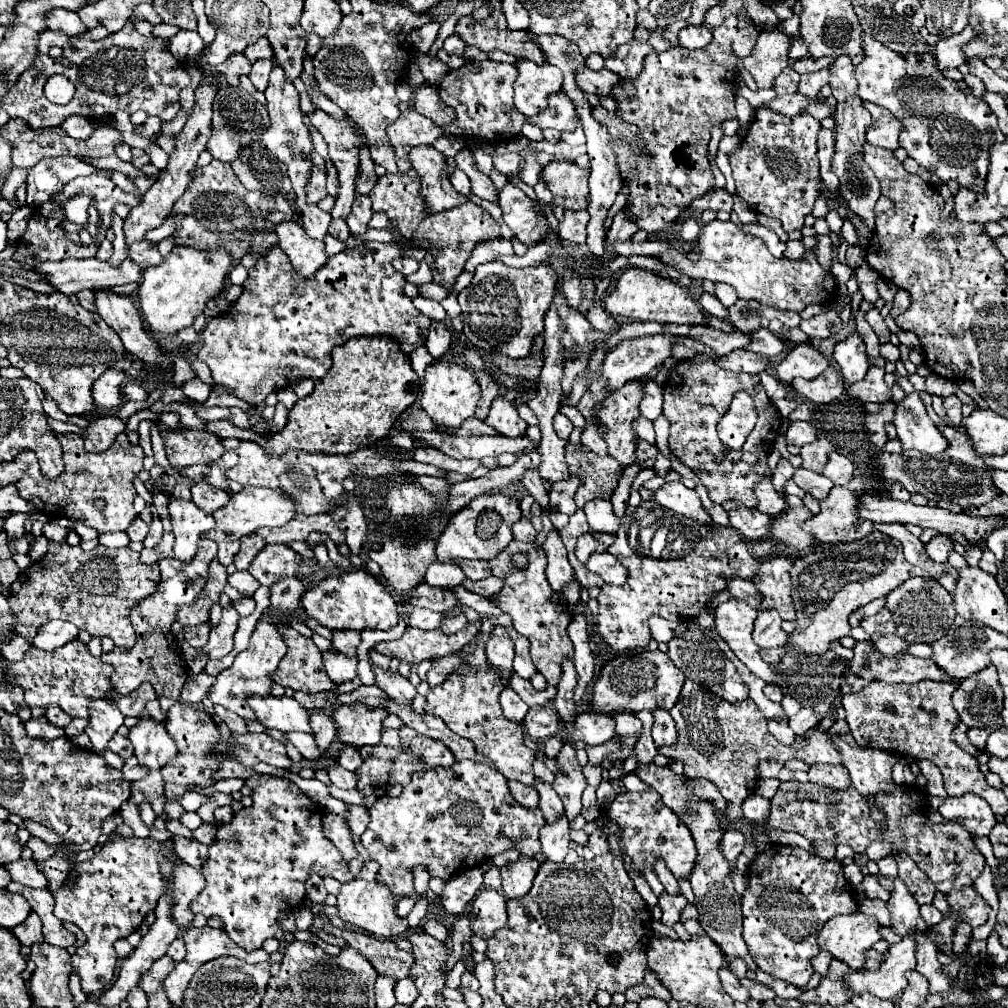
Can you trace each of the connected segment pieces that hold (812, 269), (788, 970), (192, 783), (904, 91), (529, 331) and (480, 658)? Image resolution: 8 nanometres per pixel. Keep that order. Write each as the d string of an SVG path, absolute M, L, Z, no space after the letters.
M711 221L703 227L697 239L697 251L683 253L671 251L659 257L665 265L677 267L681 273L693 279L711 279L715 283L729 283L735 287L741 299L757 299L765 305L775 305L783 311L801 311L805 305L811 303L829 303L837 295L837 285L833 275L823 269L817 261L815 249L809 249L801 259L787 259L787 257L773 257L765 243L757 237L747 237L733 221Z
M769 845L749 865L749 883L741 897L743 939L753 961L769 975L805 987L815 973L811 959L821 951L817 933L827 919L857 911L851 887L837 859L813 857L803 849Z
M175 703L169 709L165 729L177 745L177 757L161 769L161 775L163 775L163 781L165 781L165 799L167 799L165 801L165 815L167 815L167 819L179 819L185 813L185 809L179 803L181 797L187 791L191 791L193 787L205 789L205 787L215 783L211 777L213 777L213 773L219 771L221 755L213 753L211 747L221 741L221 733L219 733L217 725L213 723L213 719L207 711L193 709L189 705L181 705L181 703Z
M865 37L863 43L865 57L857 65L857 95L863 101L887 107L905 125L899 145L921 167L935 173L941 181L955 179L961 187L983 193L989 147L993 145L989 131L997 131L997 115L993 115L989 105L975 97L965 81L947 79L929 53L903 57L873 37Z
M501 261L477 265L471 283L457 297L463 311L463 333L477 349L499 351L513 359L527 357L533 337L543 333L543 315L555 285L557 273L547 263L525 269L513 269Z
M489 633L477 635L477 647L467 659L479 671L465 673L465 675L451 675L443 685L431 687L427 693L425 711L435 717L441 717L453 733L473 741L475 749L487 755L493 761L493 765L503 773L503 777L507 777L509 781L519 781L523 785L535 785L535 779L531 773L531 763L535 759L535 753L523 743L523 737L525 737L523 725L509 721L501 711L499 693L503 689L503 683L487 665L487 657L483 653L483 645L487 637Z

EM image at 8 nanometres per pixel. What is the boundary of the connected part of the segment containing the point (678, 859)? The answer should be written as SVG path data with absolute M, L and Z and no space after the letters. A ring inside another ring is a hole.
M647 789L641 793L625 791L619 793L613 803L605 809L605 817L609 823L615 823L619 827L619 833L607 835L607 843L611 853L615 855L629 855L633 869L643 875L643 865L649 863L651 867L655 861L665 861L669 871L675 875L677 881L687 879L687 875L693 869L695 863L695 843L691 841L691 833L687 833L687 827L677 821L675 813L667 805L663 805L659 793L655 789Z

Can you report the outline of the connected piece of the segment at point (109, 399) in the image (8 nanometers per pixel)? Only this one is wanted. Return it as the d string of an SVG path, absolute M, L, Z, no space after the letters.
M110 369L99 377L91 387L97 407L117 409L123 403L123 393L121 393L123 381L127 381L127 375L115 369Z

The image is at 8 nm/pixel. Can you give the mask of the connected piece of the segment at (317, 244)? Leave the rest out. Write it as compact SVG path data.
M283 221L275 227L279 247L287 253L289 261L301 277L313 277L321 265L325 265L325 243L303 233L303 227L295 221Z

